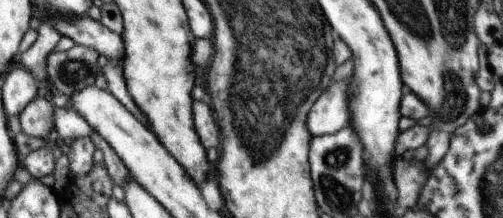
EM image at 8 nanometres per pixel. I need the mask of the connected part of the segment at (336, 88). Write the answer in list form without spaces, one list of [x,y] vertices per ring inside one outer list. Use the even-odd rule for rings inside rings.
[[[337,80],[332,82],[327,90],[323,91],[321,97],[314,101],[311,112],[307,114],[307,126],[309,127],[312,136],[318,137],[321,135],[330,135],[337,133],[345,125],[351,122],[351,102],[348,99],[348,82],[345,80]]]

